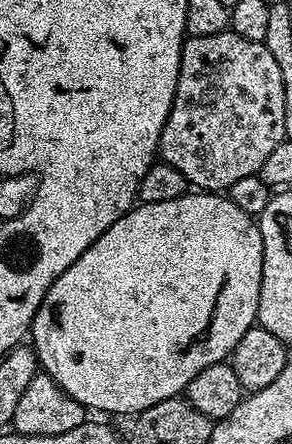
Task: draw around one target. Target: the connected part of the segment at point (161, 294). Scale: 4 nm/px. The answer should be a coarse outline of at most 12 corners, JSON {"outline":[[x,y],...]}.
{"outline":[[127,211],[35,312],[40,369],[136,416],[257,320],[258,219]]}

